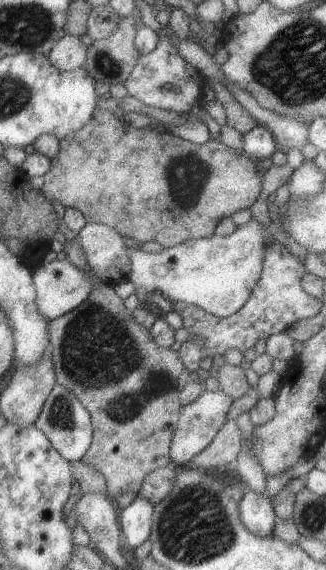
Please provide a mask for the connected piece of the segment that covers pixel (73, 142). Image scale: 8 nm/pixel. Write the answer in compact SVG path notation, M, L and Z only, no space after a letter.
M95 107L91 120L84 124L73 134L58 140L59 152L55 158L50 159L49 170L43 175L44 183L38 190L46 201L59 202L64 208L75 208L83 214L87 223L101 223L113 228L121 236L137 240L137 242L156 242L163 249L181 244L185 240L201 239L214 234L214 225L220 220L230 217L235 211L247 209L259 196L260 175L253 159L239 150L233 150L226 146L221 140L209 139L207 142L197 145L190 141L171 135L169 132L161 132L157 128L134 128L129 123L118 120L109 110Z

